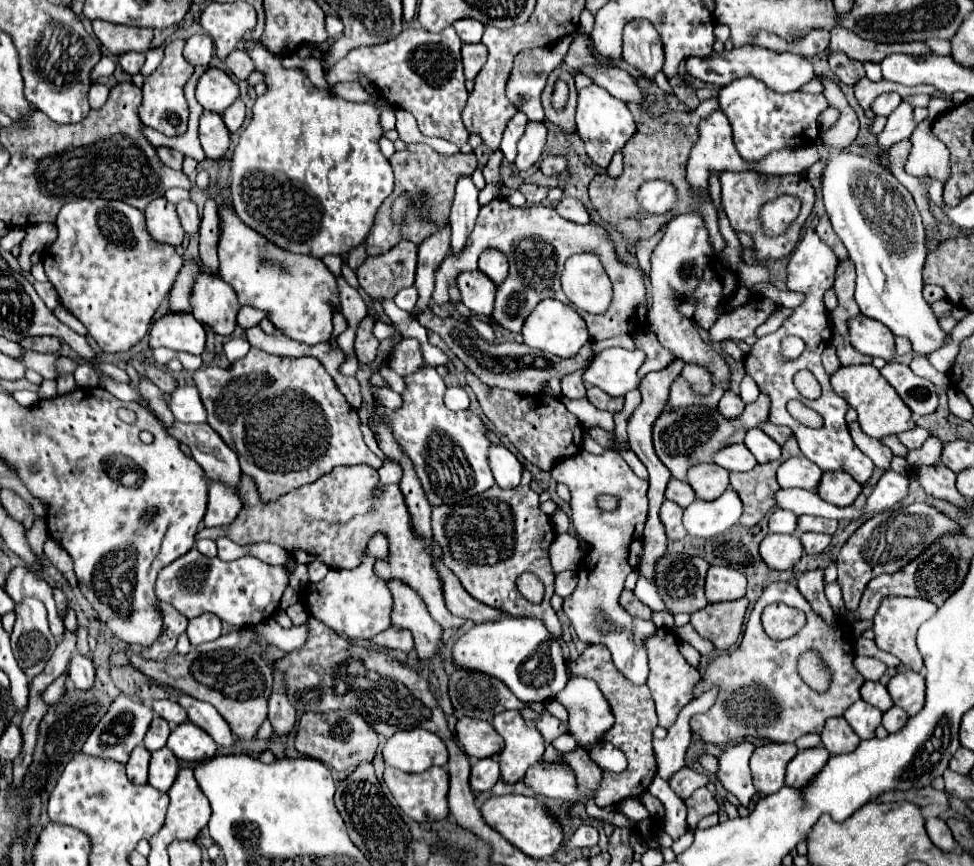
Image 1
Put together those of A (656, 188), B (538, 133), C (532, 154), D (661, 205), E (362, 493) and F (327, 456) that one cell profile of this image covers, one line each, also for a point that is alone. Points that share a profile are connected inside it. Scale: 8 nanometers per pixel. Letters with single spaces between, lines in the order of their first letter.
A D
B C
E
F

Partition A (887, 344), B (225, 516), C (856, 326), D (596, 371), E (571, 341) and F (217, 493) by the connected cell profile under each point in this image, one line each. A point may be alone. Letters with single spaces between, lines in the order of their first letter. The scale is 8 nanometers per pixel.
A C
B F
D
E

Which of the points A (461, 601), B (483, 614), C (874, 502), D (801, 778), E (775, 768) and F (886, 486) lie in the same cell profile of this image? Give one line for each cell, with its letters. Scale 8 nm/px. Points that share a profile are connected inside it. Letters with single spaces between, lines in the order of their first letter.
A B
C F
D
E

